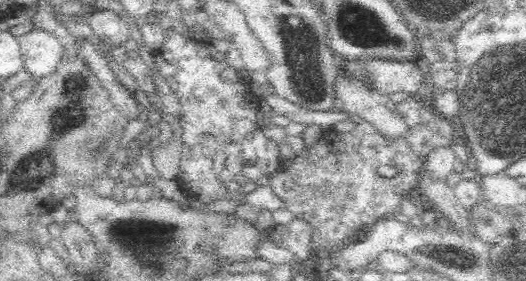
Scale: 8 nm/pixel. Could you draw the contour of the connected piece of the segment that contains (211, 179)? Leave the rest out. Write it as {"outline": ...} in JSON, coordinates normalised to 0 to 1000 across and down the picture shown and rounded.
{"outline":[[[329,100],[310,107],[310,142],[312,157],[291,199],[312,292],[323,292],[323,313],[346,377],[346,413],[337,423],[337,448],[350,459],[350,477],[342,488],[344,591],[337,637],[344,665],[365,708],[380,705],[384,722],[397,722],[426,698],[430,648],[458,633],[460,598],[468,598],[468,584],[490,598],[494,630],[519,630],[544,544],[532,505],[510,491],[498,470],[500,456],[490,441],[494,352],[479,331],[471,299],[452,285],[445,249],[430,228],[430,199],[418,192],[397,149],[373,146],[365,128],[350,128]]]}

